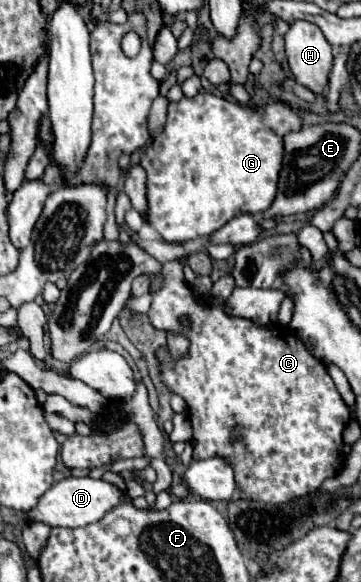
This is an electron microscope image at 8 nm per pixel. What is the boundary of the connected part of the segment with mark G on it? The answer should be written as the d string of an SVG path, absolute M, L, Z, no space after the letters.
M199 92L195 98L181 98L179 102L171 102L169 104L169 114L167 114L167 122L165 122L165 128L161 130L161 134L157 134L153 138L153 142L143 150L141 154L141 166L145 168L147 172L147 212L145 212L145 220L149 222L149 226L153 226L161 238L165 242L171 242L171 244L183 244L187 240L195 240L195 238L207 238L211 236L213 232L217 232L221 226L225 226L231 218L235 218L237 214L243 214L243 212L251 212L251 214L259 214L259 212L265 212L273 198L275 198L275 192L277 192L277 180L279 180L279 170L281 170L281 160L283 160L283 144L281 144L281 134L273 130L273 124L287 124L287 132L291 130L299 130L301 128L301 122L299 122L299 116L287 106L287 104L267 104L267 108L263 108L261 112L253 110L251 106L239 106L239 104L233 104L233 102L227 102L225 98L219 98L219 96L213 96L213 94L205 94L205 92Z

